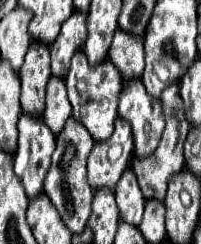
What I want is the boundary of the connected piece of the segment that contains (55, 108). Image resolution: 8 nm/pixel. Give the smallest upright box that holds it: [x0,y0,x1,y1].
[43,77,71,135]

